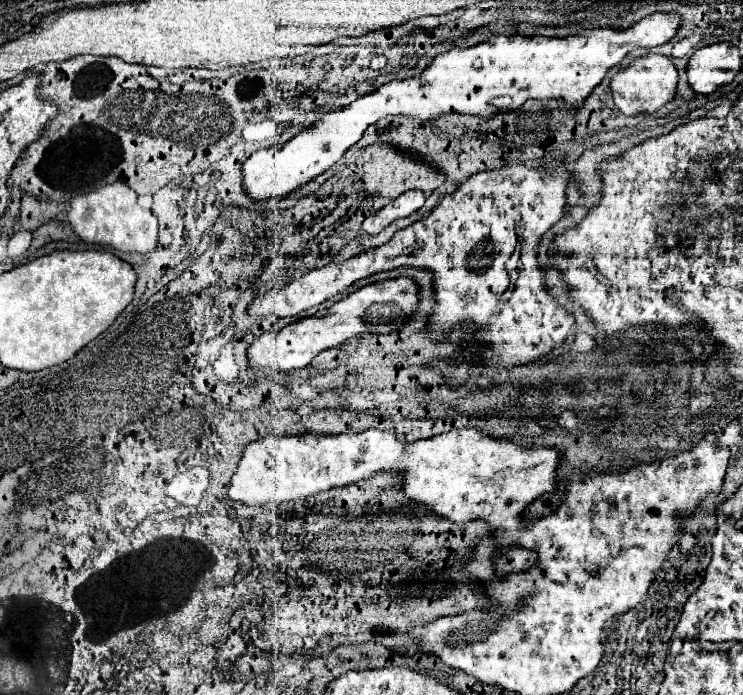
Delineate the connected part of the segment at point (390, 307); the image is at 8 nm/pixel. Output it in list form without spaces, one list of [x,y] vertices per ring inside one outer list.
[[[396,278],[396,280],[384,280],[384,282],[362,286],[354,294],[330,306],[330,314],[324,318],[308,316],[282,328],[280,332],[266,332],[258,336],[248,348],[248,368],[254,374],[264,372],[268,368],[288,374],[292,370],[300,370],[308,366],[312,358],[320,354],[322,350],[340,346],[342,342],[354,336],[388,334],[412,316],[416,302],[418,302],[416,292],[418,290],[412,278]]]

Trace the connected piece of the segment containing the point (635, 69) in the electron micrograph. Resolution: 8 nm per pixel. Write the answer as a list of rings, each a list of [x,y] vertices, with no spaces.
[[[648,54],[642,58],[632,60],[626,68],[620,68],[618,74],[610,80],[610,94],[614,98],[616,108],[626,114],[638,114],[638,112],[654,112],[660,106],[664,106],[668,100],[672,100],[678,84],[678,74],[668,56],[660,54]]]

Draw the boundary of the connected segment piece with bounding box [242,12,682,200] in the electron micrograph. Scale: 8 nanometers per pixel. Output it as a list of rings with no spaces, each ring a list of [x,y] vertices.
[[[654,12],[624,30],[590,28],[564,38],[494,34],[486,42],[470,48],[452,46],[434,56],[422,74],[386,82],[344,108],[326,110],[320,120],[294,134],[274,156],[272,148],[256,150],[242,166],[244,190],[254,200],[288,196],[292,190],[336,164],[344,152],[362,138],[368,124],[384,116],[436,120],[442,114],[466,112],[488,118],[500,110],[516,110],[528,98],[558,98],[576,108],[604,78],[608,68],[620,64],[636,46],[658,46],[672,40],[680,24],[682,16],[676,12]]]

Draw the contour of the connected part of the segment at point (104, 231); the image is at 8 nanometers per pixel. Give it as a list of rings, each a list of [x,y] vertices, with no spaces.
[[[112,182],[98,190],[78,194],[68,202],[68,222],[74,232],[90,244],[114,246],[122,252],[152,252],[158,242],[156,216],[138,204],[138,194],[124,182]]]

